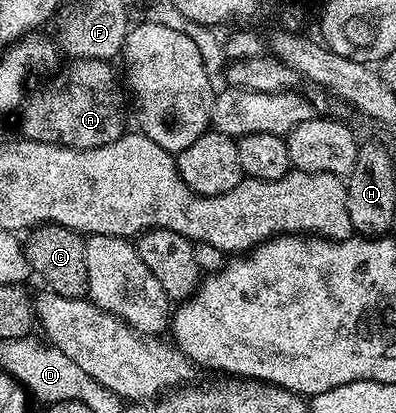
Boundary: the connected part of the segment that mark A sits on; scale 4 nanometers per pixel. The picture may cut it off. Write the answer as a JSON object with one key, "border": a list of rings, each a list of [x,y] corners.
{"border":[[[80,58],[69,62],[70,74],[59,83],[55,89],[42,89],[39,93],[31,92],[21,106],[23,138],[32,141],[47,141],[53,145],[66,145],[69,149],[95,149],[104,147],[122,134],[127,132],[126,125],[126,97],[117,85],[120,77],[114,74],[114,69],[109,60],[98,58]]]}

